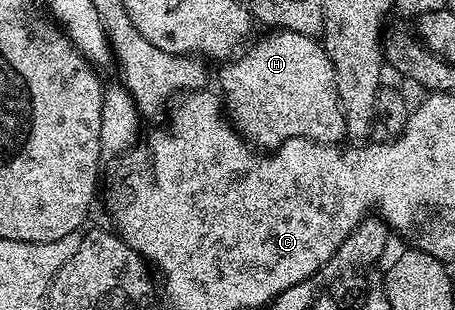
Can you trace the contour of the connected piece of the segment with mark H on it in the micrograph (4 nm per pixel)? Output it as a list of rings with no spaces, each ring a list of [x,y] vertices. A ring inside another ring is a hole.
[[[270,29],[265,33],[237,57],[223,62],[218,75],[217,90],[238,134],[258,149],[273,149],[289,139],[341,144],[346,135],[342,102],[338,99],[334,66],[321,42],[286,30]]]

